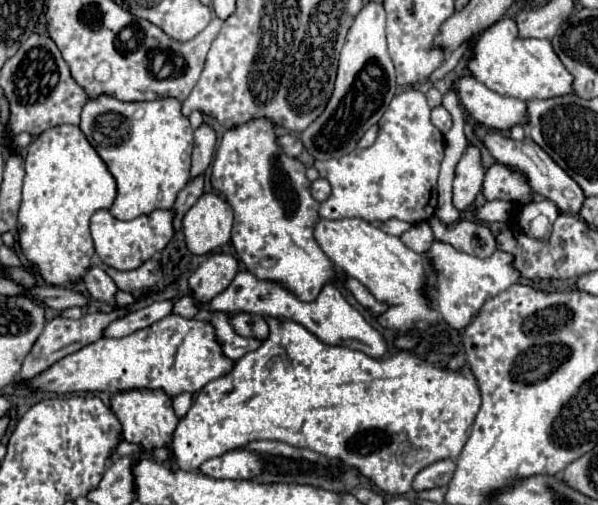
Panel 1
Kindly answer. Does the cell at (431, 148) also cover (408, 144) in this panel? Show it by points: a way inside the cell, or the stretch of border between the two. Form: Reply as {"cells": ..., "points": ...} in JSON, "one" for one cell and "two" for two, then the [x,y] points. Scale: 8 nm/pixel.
{"cells":"one","points":[[420,147]]}

